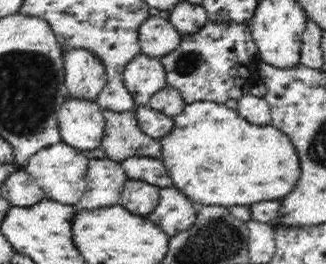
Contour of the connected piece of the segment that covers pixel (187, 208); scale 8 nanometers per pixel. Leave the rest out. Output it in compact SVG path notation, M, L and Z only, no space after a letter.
M161 189L161 199L147 218L169 239L189 229L196 220L193 203L177 189Z

